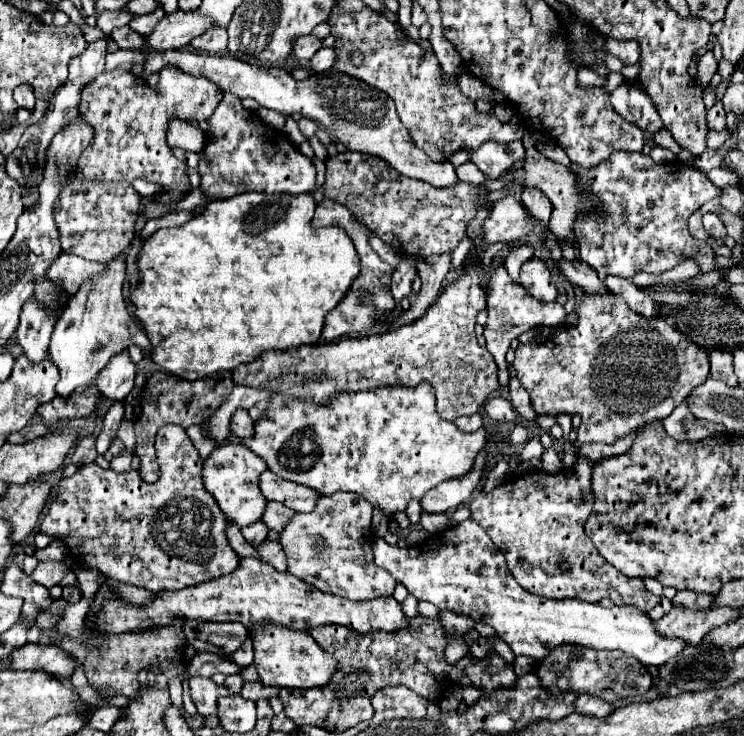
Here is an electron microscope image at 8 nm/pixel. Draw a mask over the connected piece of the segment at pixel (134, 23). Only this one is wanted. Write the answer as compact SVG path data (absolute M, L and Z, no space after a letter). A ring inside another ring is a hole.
M157 7L157 9L155 9L153 13L149 13L149 15L133 17L133 19L129 21L129 27L131 27L133 31L137 31L139 35L149 35L149 33L155 29L155 23L159 23L163 17L165 17L163 7Z

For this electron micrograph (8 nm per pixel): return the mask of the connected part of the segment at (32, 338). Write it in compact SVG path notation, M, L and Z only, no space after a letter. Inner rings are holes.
M29 297L21 311L21 323L15 335L15 343L21 345L31 361L43 361L53 327L63 309L47 307L37 297Z

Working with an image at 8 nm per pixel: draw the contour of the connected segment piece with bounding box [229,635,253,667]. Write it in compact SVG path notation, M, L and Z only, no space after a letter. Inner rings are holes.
M247 635L243 639L241 647L233 655L229 655L229 659L239 663L239 665L243 665L243 667L249 667L253 663L253 641L251 641L251 635Z

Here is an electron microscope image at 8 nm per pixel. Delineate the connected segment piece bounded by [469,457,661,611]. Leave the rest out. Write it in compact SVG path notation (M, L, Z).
M577 459L573 467L559 473L531 469L527 473L511 473L491 491L479 491L471 501L471 519L475 519L503 551L509 571L519 585L535 595L549 599L611 599L615 605L637 605L651 611L661 597L645 589L639 577L625 577L607 563L591 539L583 531L583 523L591 513L591 461Z

